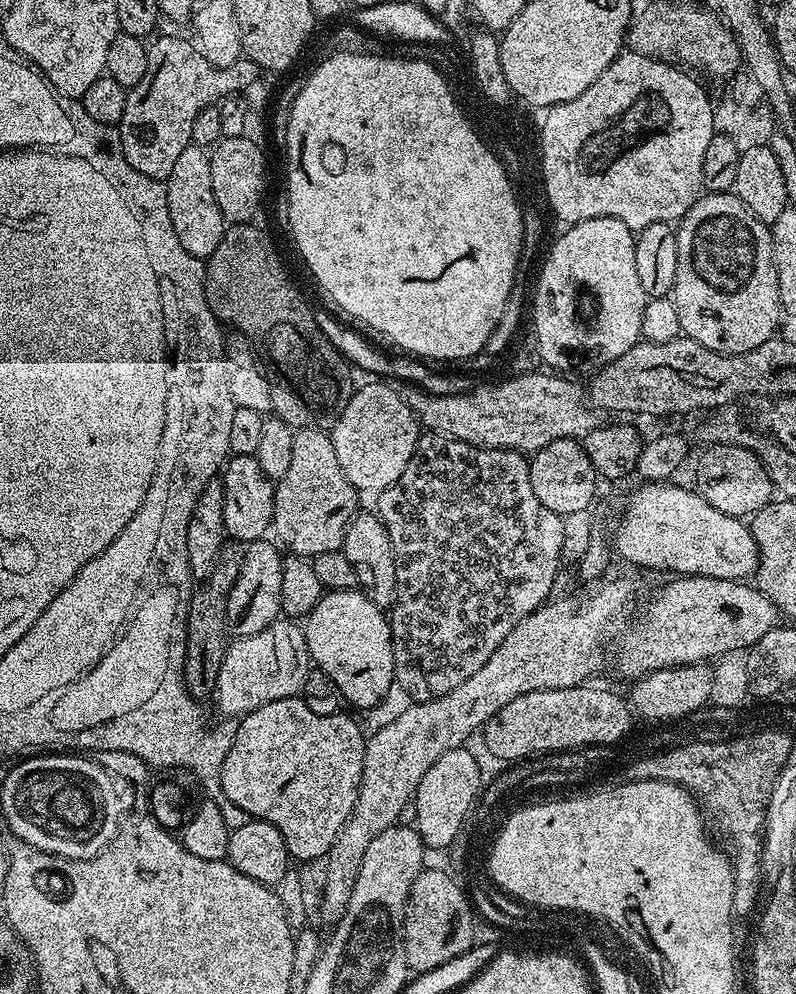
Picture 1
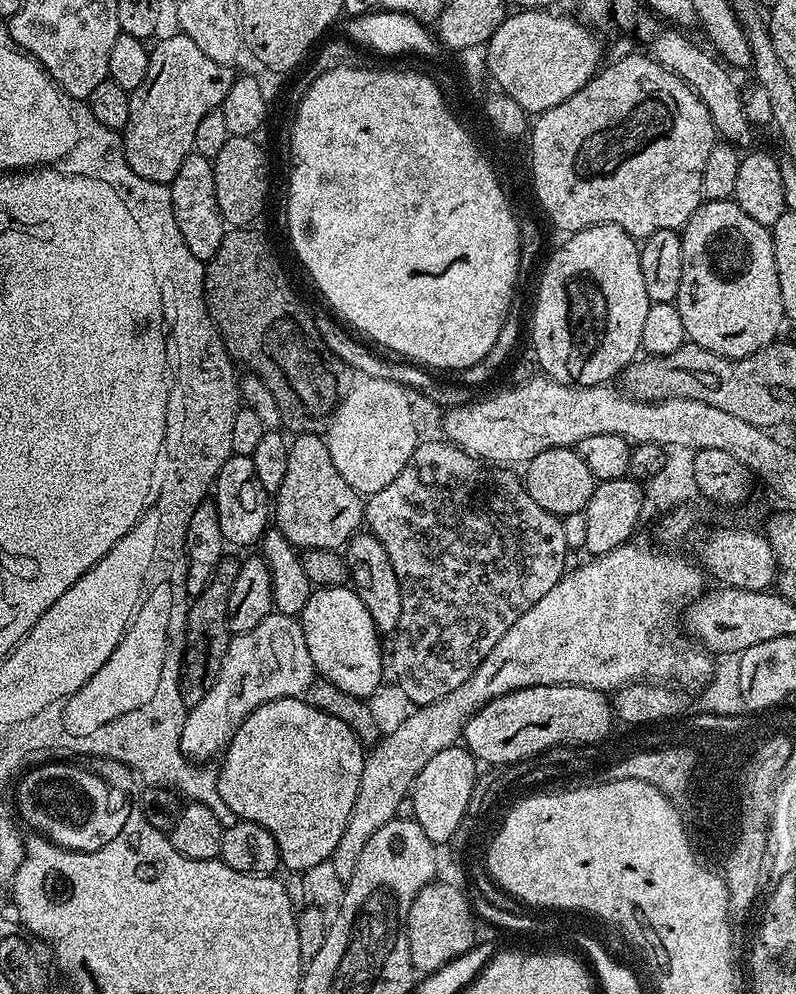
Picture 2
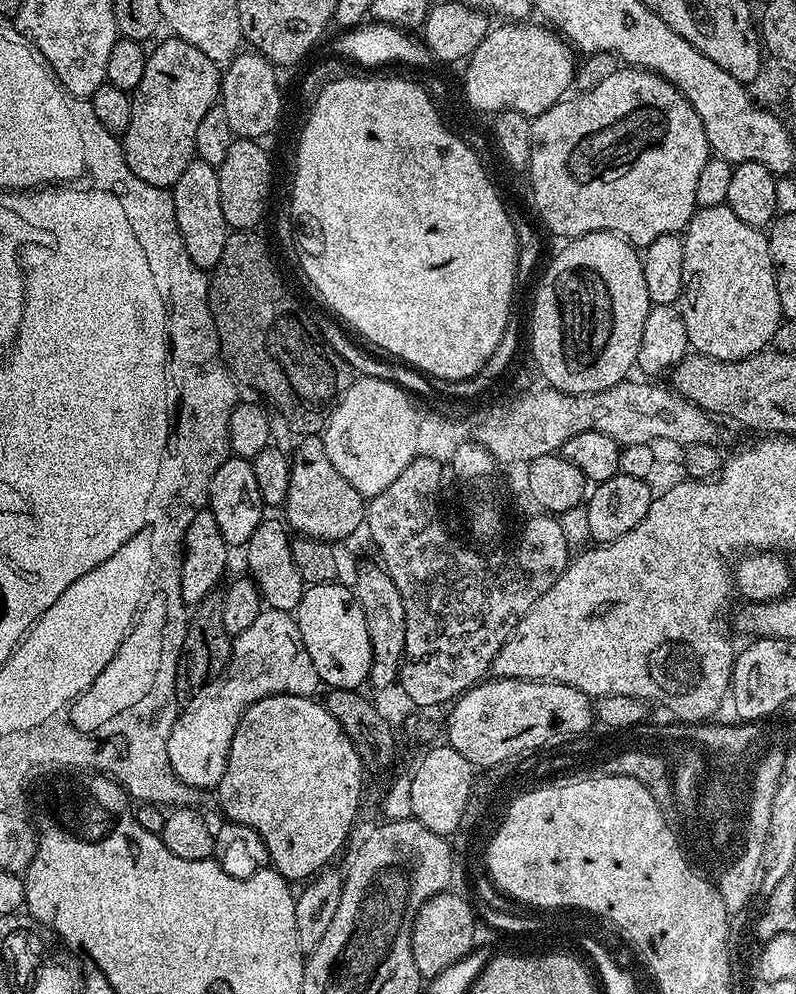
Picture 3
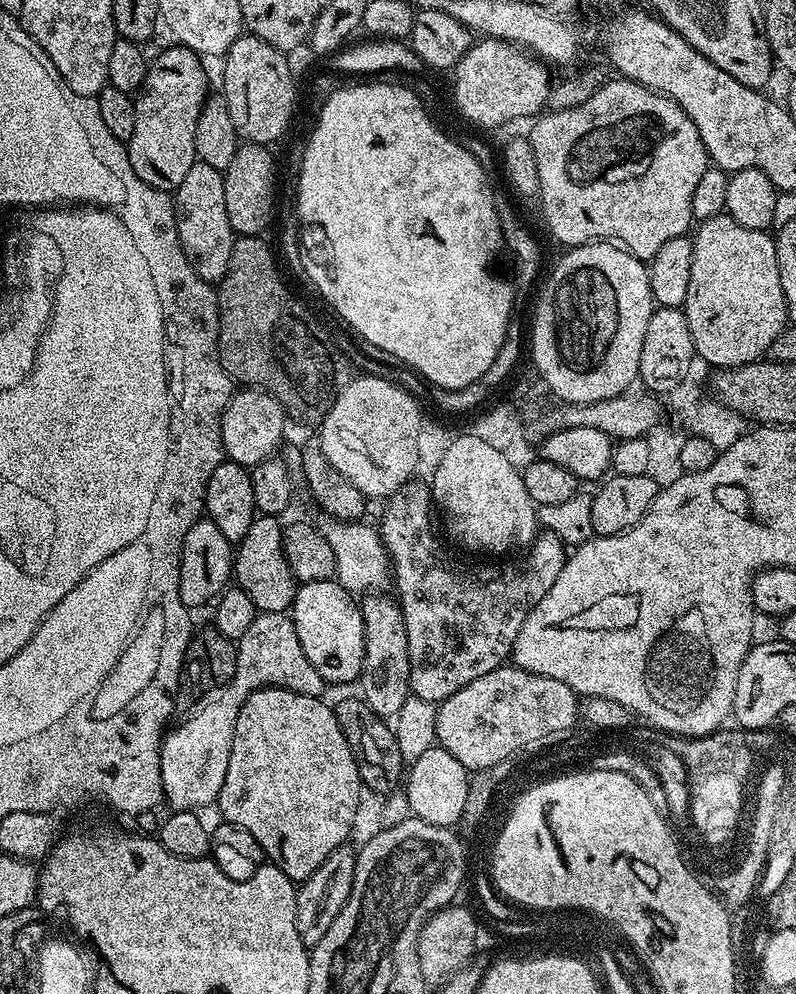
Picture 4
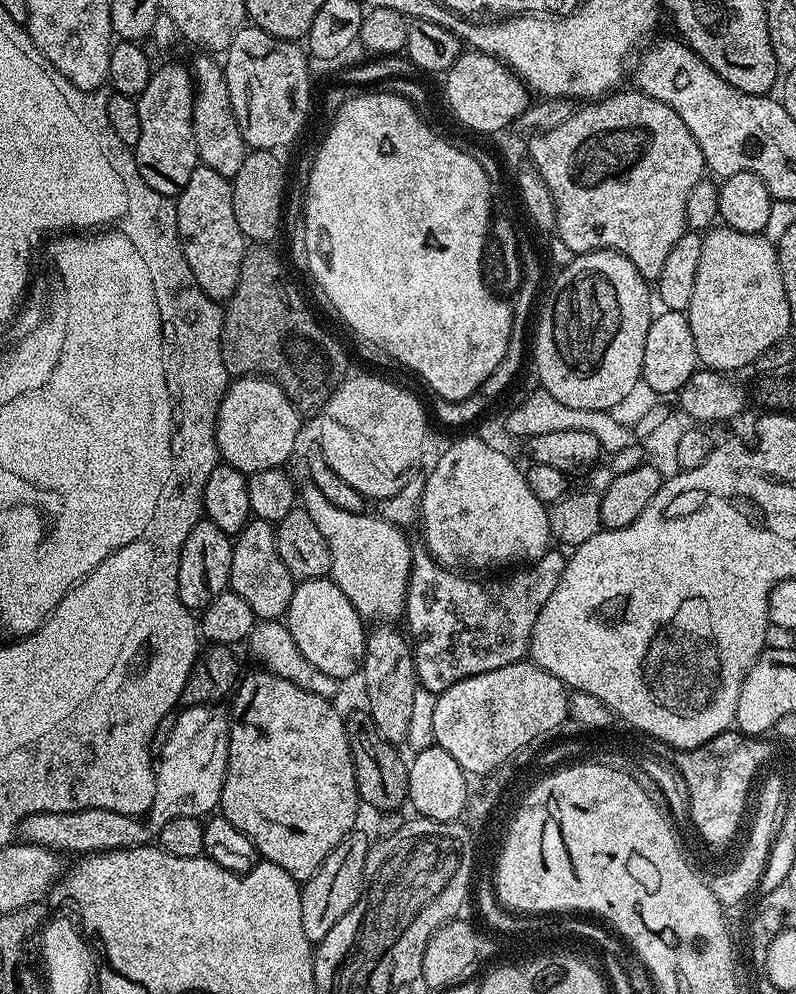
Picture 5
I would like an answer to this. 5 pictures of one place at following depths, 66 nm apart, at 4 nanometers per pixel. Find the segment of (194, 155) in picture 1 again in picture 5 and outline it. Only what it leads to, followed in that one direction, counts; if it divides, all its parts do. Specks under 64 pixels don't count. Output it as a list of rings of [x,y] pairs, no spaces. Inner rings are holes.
[[[197,166],[190,174],[190,182],[175,197],[178,214],[178,234],[180,245],[186,254],[186,262],[202,290],[217,302],[227,302],[234,294],[240,277],[242,258],[246,251],[246,241],[238,222],[234,218],[234,198],[232,181],[227,176]]]

